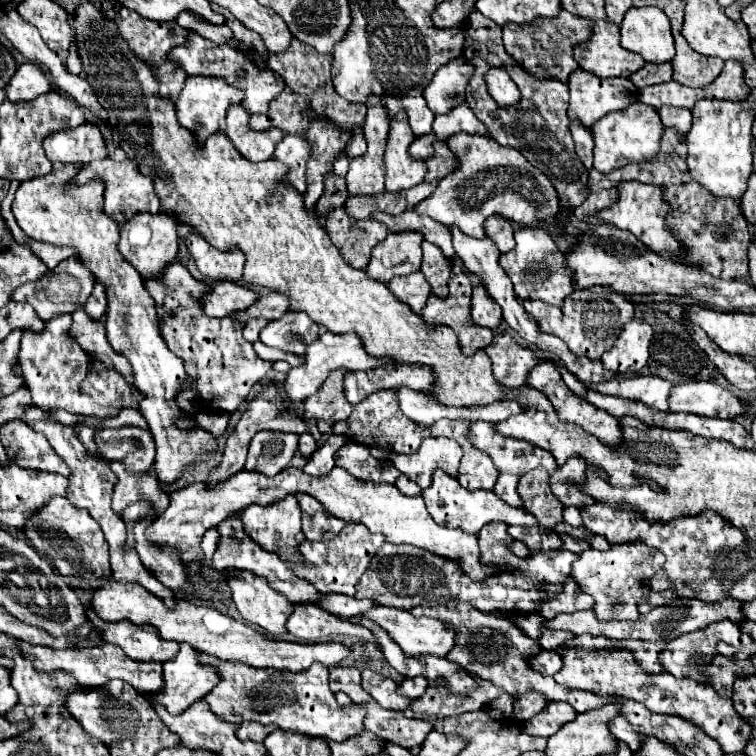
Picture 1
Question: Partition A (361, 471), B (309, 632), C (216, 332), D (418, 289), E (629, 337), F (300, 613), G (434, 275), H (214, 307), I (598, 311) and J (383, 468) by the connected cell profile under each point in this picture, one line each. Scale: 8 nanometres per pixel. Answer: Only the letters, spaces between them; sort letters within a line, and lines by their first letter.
A J
B F
C
D
E
G
H
I

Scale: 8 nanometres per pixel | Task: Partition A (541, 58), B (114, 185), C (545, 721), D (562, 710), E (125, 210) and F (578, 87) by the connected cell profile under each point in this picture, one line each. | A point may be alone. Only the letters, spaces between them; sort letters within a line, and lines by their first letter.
A
B E
C D
F

